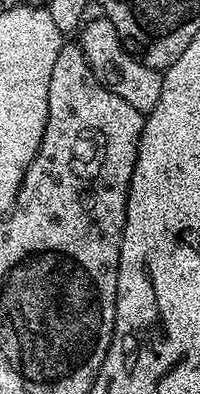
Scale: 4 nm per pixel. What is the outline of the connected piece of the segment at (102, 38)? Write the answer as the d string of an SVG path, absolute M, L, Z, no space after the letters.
M107 18L99 19L89 19L78 32L79 46L94 70L94 78L98 78L98 82L106 86L110 94L118 94L118 98L126 98L126 102L130 102L134 110L145 114L152 112L154 106L158 106L158 98L162 94L163 71L135 60L120 44L118 34L114 30L114 22L110 22Z

